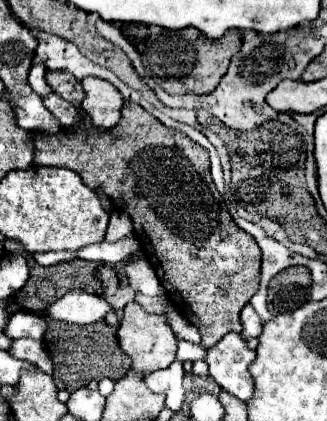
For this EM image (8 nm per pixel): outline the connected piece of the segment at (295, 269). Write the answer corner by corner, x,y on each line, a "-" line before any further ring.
292,266
276,274
268,286
268,306
274,312
294,310
310,296
310,272
306,266

